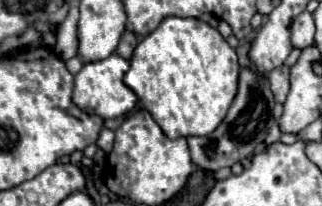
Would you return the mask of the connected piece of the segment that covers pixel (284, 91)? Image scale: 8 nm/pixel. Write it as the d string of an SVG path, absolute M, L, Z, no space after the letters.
M279 66L267 78L271 84L271 92L275 96L275 102L285 102L285 98L289 94L289 68Z

